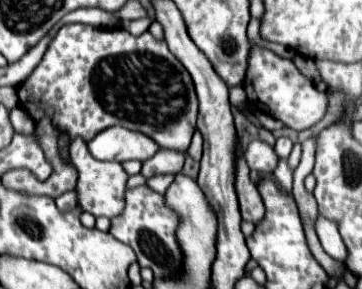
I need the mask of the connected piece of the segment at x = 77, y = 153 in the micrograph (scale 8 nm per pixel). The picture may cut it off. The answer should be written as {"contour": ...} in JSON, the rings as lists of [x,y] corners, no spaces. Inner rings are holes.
{"contour":[[[73,139],[71,143],[71,163],[77,167],[79,171],[79,179],[77,179],[77,207],[81,211],[87,211],[95,217],[115,217],[123,211],[123,193],[127,191],[125,183],[127,183],[127,173],[121,167],[121,163],[107,163],[107,161],[99,161],[95,159],[87,145],[81,139]]]}

